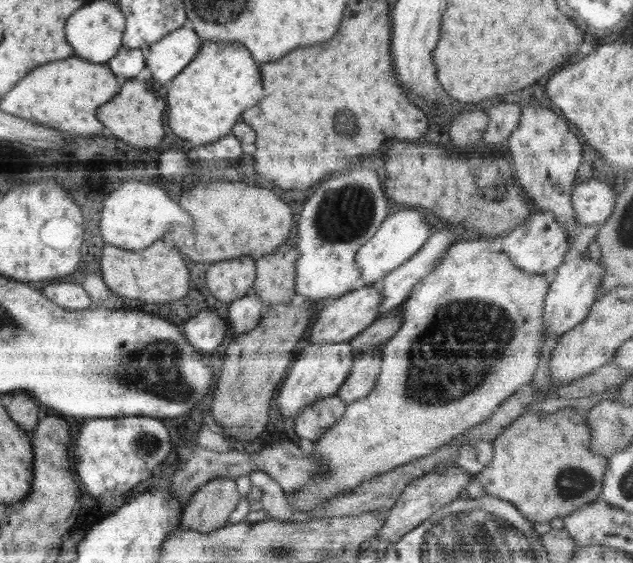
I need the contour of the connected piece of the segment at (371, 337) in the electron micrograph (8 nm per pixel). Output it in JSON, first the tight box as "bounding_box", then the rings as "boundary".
{"bounding_box":[349,307,402,357],"boundary":[[[401,307],[375,319],[365,330],[349,341],[353,357],[358,356],[365,348],[383,346],[399,330],[402,322]]]}

